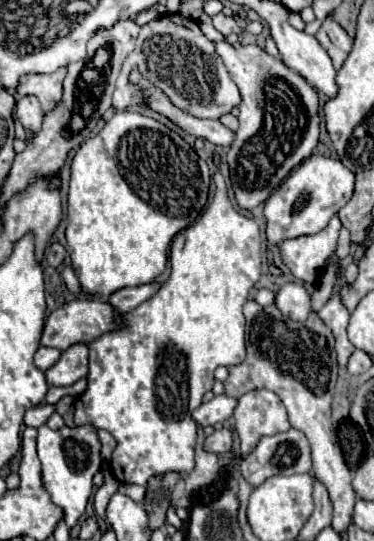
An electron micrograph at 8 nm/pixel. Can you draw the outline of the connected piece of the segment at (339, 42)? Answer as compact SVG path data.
M326 19L320 27L320 31L316 33L316 39L330 55L334 67L340 69L352 49L352 39L346 35L346 31L338 23L334 23L332 19Z

